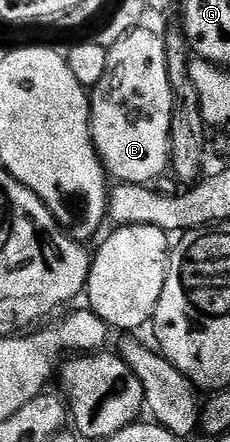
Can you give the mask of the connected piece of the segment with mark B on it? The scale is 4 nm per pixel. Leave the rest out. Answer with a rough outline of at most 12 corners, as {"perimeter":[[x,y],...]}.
{"perimeter":[[163,38],[107,48],[90,134],[107,174],[151,184],[170,167]]}

